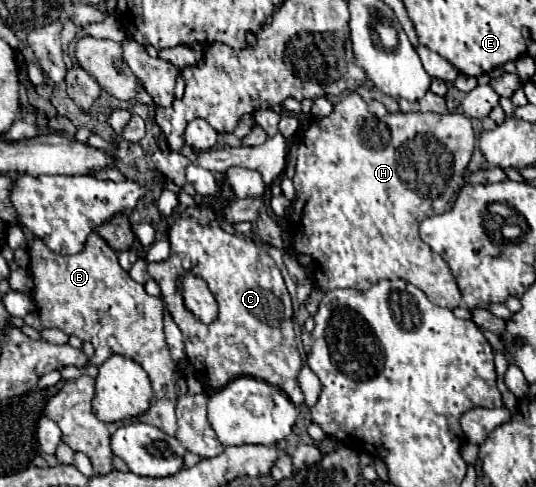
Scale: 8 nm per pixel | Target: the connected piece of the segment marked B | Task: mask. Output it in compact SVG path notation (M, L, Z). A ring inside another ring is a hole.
M92 232L86 246L76 256L54 254L42 240L30 246L30 272L34 280L32 300L44 328L60 328L68 336L76 336L94 346L90 362L104 362L112 354L120 354L140 362L152 382L152 404L142 416L128 422L148 422L170 436L176 432L174 406L186 394L186 378L170 358L164 336L166 304L162 296L150 296L142 284L134 282L118 264L118 254Z

